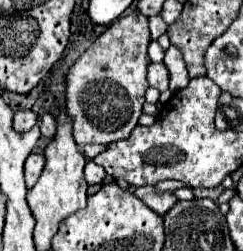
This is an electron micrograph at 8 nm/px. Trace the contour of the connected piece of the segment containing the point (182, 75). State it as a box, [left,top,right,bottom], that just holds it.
[164,47,190,91]

